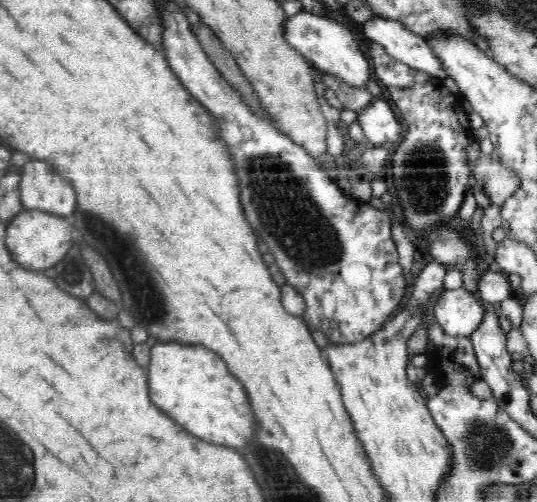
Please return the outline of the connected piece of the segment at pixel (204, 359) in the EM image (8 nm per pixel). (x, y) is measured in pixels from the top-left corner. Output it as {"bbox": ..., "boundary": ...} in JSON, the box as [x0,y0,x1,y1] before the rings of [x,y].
{"bbox":[146,342,256,452],"boundary":[[[158,342],[151,348],[146,370],[152,403],[160,407],[166,415],[170,415],[176,423],[180,423],[186,431],[208,443],[232,447],[239,452],[248,447],[252,435],[256,435],[256,419],[252,419],[252,411],[248,411],[249,401],[244,393],[244,386],[230,373],[226,362],[214,351],[202,346]]]}

